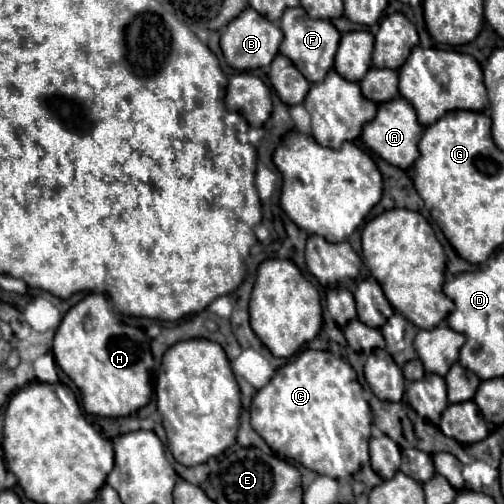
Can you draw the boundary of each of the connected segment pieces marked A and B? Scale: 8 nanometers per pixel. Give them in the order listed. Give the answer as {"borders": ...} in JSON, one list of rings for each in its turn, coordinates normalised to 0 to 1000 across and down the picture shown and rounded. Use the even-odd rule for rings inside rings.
{"borders":[[[[782,194],[774,202],[762,202],[750,210],[750,226],[738,242],[730,242],[718,258],[718,278],[722,286],[754,310],[762,321],[790,329],[798,337],[810,337],[821,317],[829,313],[829,282],[837,270],[837,250],[825,238],[821,214],[802,198],[802,194]]],[[[488,16],[472,36],[464,36],[437,71],[437,95],[448,115],[448,127],[468,139],[500,139],[516,131],[532,131],[552,107],[552,91],[560,83],[560,60],[536,40],[520,36],[504,16]]]]}

